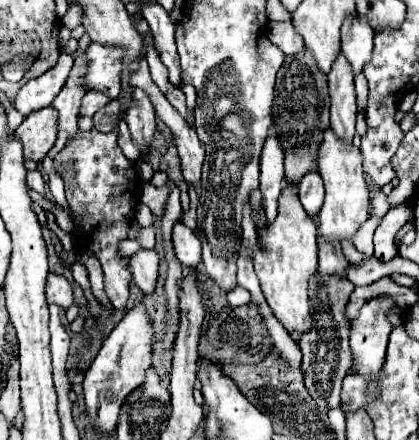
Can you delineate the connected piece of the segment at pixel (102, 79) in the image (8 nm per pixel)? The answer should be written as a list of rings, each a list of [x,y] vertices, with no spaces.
[[[92,43],[86,55],[88,55],[88,75],[84,77],[84,85],[88,85],[88,89],[100,89],[110,99],[116,99],[122,89],[116,65],[120,67],[124,59],[124,49],[116,45]]]

